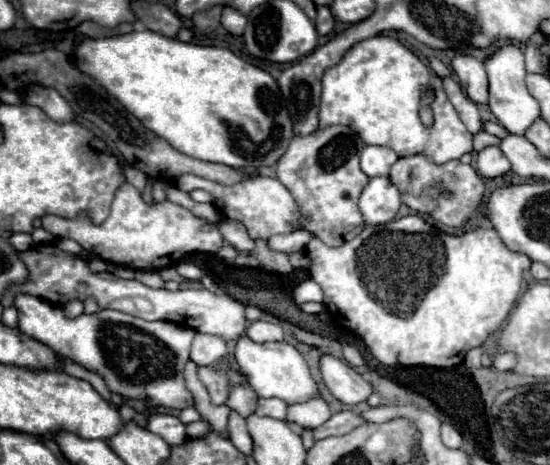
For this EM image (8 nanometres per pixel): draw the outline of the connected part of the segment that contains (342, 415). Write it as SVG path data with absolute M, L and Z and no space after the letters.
M340 411L340 413L332 415L324 425L312 429L312 435L314 435L314 441L320 441L330 435L344 435L362 423L364 423L364 419L360 415L356 415L352 411Z

